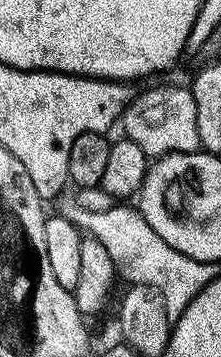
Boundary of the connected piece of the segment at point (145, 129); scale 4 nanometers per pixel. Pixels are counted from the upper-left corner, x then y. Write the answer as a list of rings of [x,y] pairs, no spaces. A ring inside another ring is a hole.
[[[189,87],[150,88],[138,96],[135,104],[127,103],[120,117],[125,139],[136,142],[148,158],[167,156],[173,152],[196,152],[202,147],[196,123],[196,98]],[[166,110],[166,128],[162,128],[162,112]]]

